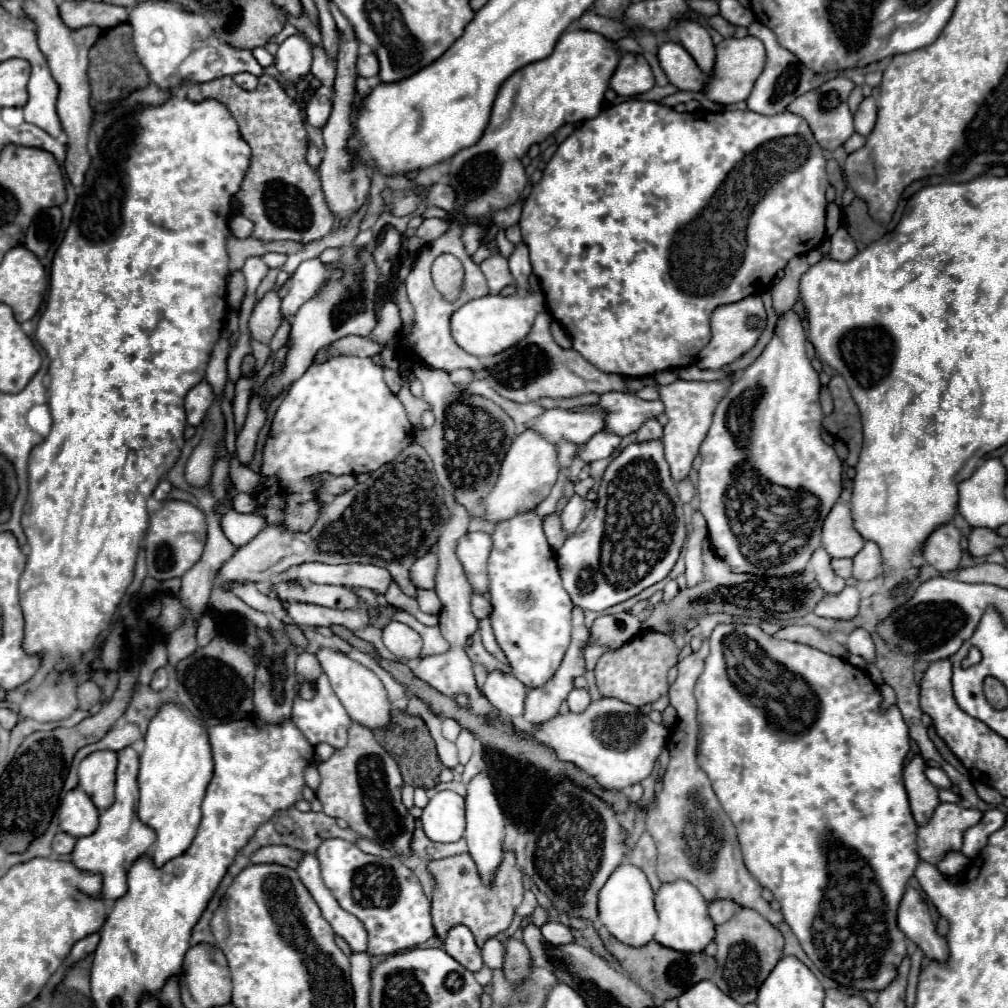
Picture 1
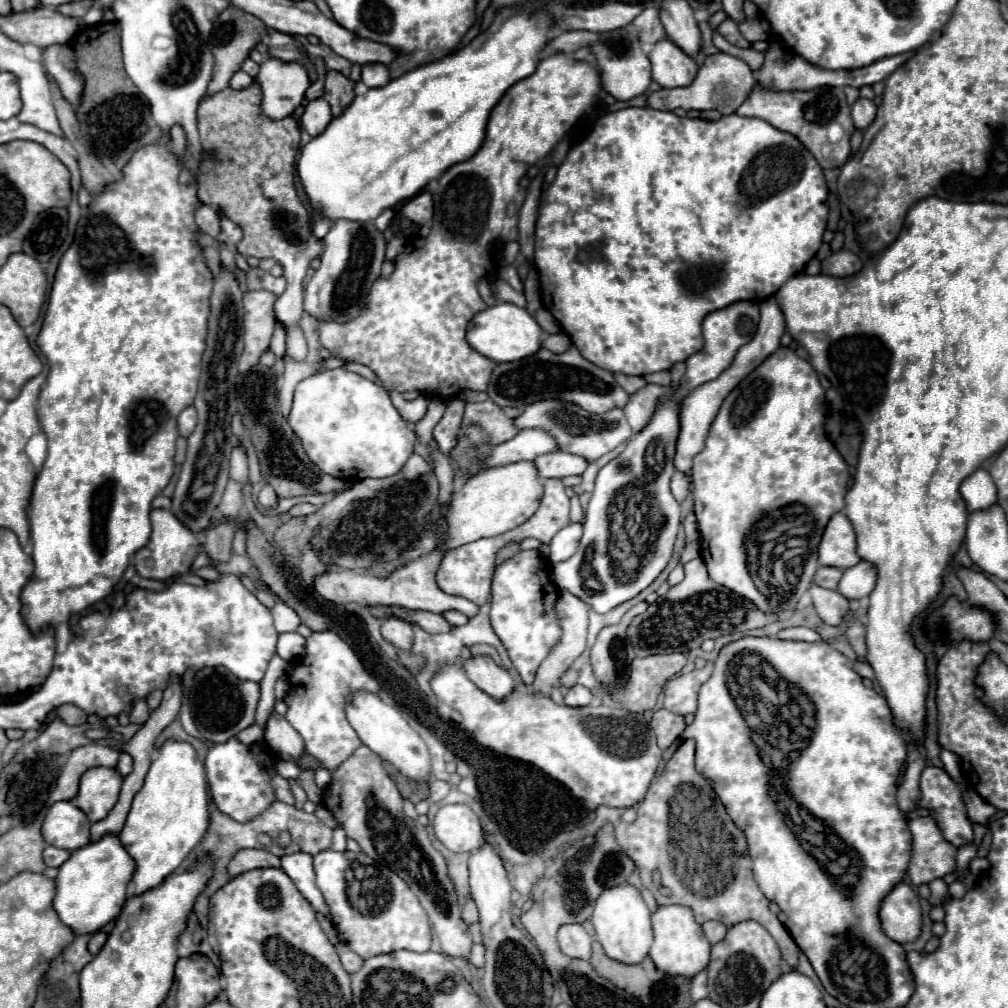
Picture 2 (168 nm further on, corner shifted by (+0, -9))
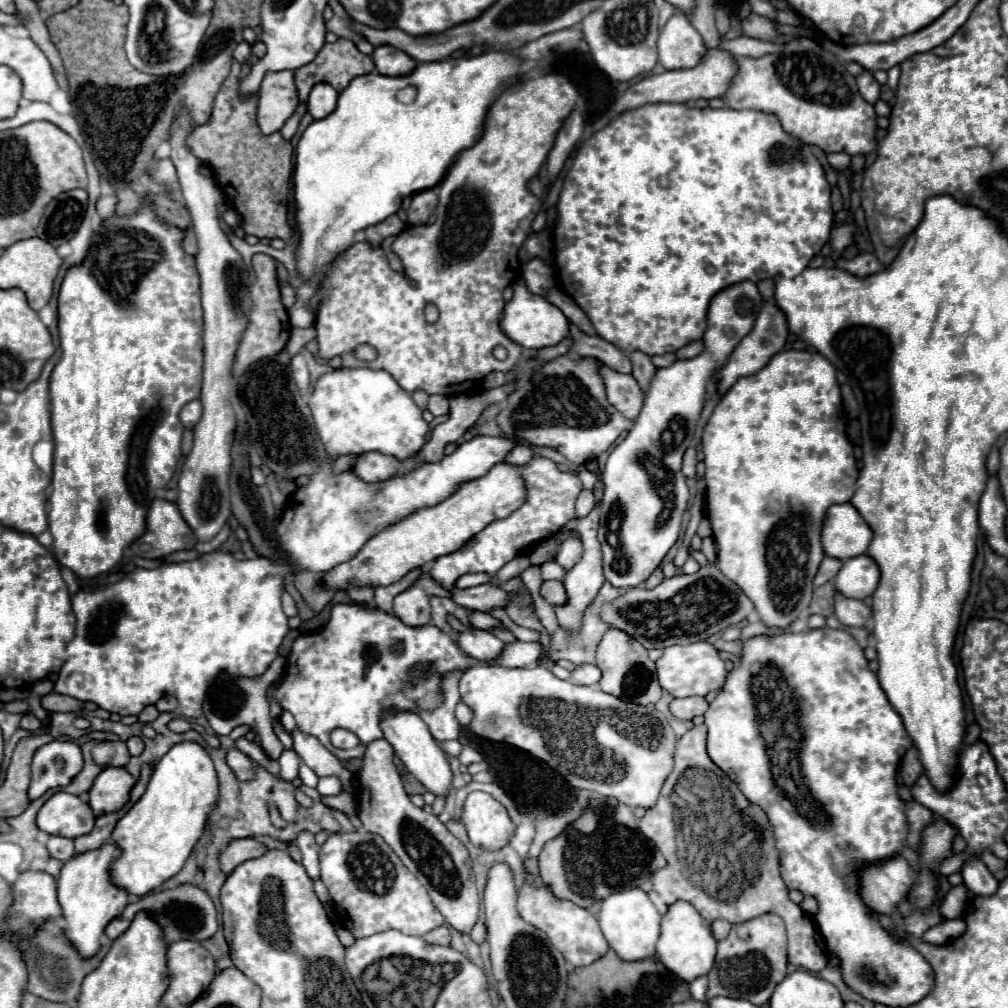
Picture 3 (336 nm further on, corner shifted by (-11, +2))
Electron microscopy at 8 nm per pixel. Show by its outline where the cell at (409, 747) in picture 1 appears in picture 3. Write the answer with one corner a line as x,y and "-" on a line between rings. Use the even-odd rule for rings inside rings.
396,758
396,766
398,766
398,772
400,772
402,780
404,780
404,786
406,786
406,792
408,792
408,794
424,794
424,792
426,792
426,788
424,788
412,774
406,772
406,768
402,766
402,762
400,762
398,758

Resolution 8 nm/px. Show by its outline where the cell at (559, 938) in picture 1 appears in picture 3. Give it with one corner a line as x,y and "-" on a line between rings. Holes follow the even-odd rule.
526,876
524,886
518,890
518,910
526,922
534,924
536,928
542,928
550,936
550,942
574,966
592,964
594,960
602,958
608,952
608,942
602,936
598,920
588,910
578,908
576,904
572,904
568,900
558,900
558,898
550,896
544,886
534,888
530,876

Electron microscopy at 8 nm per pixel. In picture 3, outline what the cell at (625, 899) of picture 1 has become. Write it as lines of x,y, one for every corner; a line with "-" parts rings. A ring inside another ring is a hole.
642,888
614,892
606,900
602,900
598,922
610,948
622,960
644,960
656,954
656,942
660,938
660,914

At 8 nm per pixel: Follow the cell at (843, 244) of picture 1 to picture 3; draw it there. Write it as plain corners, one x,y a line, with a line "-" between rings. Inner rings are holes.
864,252
864,254
858,254
850,260
846,258
838,258
836,260
836,266
854,274
854,276
870,276
874,272
880,272
882,270
882,264
878,262
878,258
870,252

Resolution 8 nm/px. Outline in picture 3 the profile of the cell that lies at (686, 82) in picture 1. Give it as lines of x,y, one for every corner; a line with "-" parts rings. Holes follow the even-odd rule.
680,12
674,14
660,30
658,56
660,56
660,64
666,70
694,68
704,54
706,54
706,46
702,36
684,14

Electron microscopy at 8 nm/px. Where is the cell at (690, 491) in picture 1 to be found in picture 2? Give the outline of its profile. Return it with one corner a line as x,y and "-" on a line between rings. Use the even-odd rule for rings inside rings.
675,471
673,479
671,479
671,491
673,491
673,497
675,497
679,503
689,495
689,481
687,481
687,475
685,475
685,473

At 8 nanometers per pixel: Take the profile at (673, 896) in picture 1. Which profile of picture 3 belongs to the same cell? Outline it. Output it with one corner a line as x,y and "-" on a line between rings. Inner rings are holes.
678,900
662,916
662,934
656,944
656,954
670,972
674,972
678,978
686,982
692,982
694,978
708,974
710,968
714,966
716,938
712,934
710,924
690,902

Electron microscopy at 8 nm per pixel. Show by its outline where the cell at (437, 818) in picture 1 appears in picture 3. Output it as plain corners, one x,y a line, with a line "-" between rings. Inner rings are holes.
472,792
466,798
460,822
464,824
470,842
486,850
502,848
514,832
506,808
486,792

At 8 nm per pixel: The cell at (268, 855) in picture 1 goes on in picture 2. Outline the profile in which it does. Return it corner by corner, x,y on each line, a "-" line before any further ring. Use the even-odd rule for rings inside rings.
243,849
243,851
235,853
231,863
227,865
227,873
231,877
237,877
245,871
261,869
261,867
281,867
279,857
275,857
275,855
271,855
269,851
263,851
263,849

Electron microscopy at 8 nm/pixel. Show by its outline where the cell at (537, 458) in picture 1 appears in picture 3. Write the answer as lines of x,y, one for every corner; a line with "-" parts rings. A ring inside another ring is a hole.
508,462
496,464
486,476
462,482
454,494
450,494
436,506
420,508
414,514
374,534
352,560
332,568
326,574
326,584
338,590
346,590
346,584
350,584
350,580
362,586
394,584
410,570
422,568
424,564
434,562
438,556
456,552
466,544
466,540
470,540
470,536
484,530
490,522
508,518
512,512
516,512
526,502
526,498
528,488
522,476
522,468

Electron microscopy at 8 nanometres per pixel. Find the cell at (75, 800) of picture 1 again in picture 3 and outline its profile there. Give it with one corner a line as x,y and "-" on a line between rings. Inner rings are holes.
56,792
40,808
36,824
40,830
56,836
78,838
94,828
96,816
88,802
68,792

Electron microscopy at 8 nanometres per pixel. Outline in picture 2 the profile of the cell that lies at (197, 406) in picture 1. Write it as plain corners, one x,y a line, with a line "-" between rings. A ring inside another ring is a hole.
187,407
187,409
177,417
177,429
179,429
179,435
183,435
183,437
191,435
191,431
195,429
195,423
197,423
195,407

